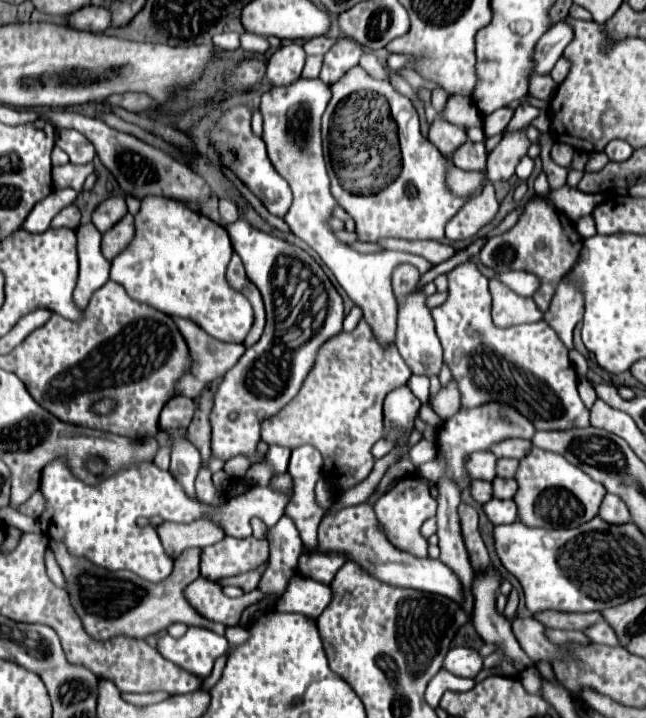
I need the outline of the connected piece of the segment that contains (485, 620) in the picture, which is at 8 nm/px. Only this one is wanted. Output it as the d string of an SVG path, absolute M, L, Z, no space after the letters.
M483 572L483 576L481 574L475 576L475 580L473 580L473 596L475 596L473 626L475 626L477 634L487 644L495 644L497 650L505 658L529 668L533 664L531 664L531 660L527 660L525 652L519 648L519 642L515 640L515 636L511 632L511 622L507 622L495 610L497 590L499 590L499 576L495 576L495 572Z

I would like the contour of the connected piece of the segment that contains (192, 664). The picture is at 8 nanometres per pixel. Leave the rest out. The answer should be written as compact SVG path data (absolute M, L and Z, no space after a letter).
M189 628L181 638L171 638L165 634L159 640L159 652L163 658L203 678L211 674L215 658L227 650L229 642L225 642L225 636L217 636L205 628Z

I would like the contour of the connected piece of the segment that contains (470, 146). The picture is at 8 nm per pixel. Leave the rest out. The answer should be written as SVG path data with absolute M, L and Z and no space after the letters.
M469 142L463 144L463 148L455 150L453 164L463 170L485 170L487 162L487 150L483 142Z

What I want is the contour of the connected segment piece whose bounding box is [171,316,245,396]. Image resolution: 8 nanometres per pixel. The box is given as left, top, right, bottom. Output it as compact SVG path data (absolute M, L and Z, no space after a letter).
M175 316L175 324L179 328L179 332L183 332L183 338L187 340L187 348L191 350L191 372L187 372L187 376L183 376L183 380L179 380L179 384L175 386L175 392L171 396L199 396L199 392L215 378L223 376L229 368L235 366L235 362L243 356L245 346L243 344L227 344L221 340L215 340L213 336L207 336L207 332L203 332L193 320L183 320Z

